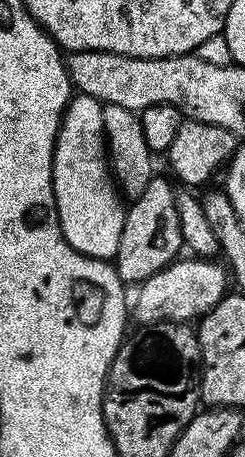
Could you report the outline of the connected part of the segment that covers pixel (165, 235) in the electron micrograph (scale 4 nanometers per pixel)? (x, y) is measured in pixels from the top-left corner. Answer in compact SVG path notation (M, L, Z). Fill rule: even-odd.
M161 174L154 175L143 194L133 198L125 208L123 234L119 234L115 267L119 278L126 285L140 285L142 280L151 278L156 272L172 264L178 259L180 252L177 251L182 251L179 210L175 206L177 192L173 188L174 181L169 180L164 180Z

